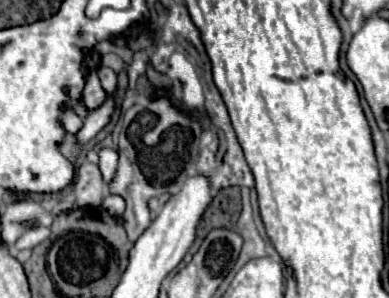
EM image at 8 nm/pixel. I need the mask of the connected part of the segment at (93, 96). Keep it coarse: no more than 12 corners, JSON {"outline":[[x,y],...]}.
{"outline":[[92,70],[84,88],[84,106],[94,110],[104,102],[106,92]]}

